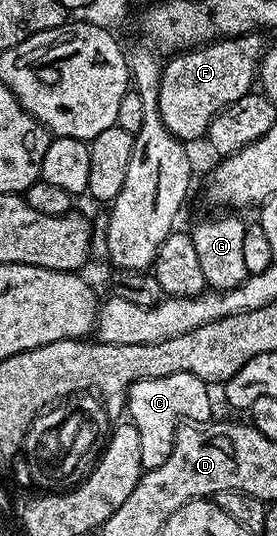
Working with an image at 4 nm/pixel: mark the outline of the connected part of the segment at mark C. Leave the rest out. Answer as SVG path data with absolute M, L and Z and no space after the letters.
M187 373L164 375L164 379L144 379L130 385L126 392L125 412L128 421L139 432L143 470L168 463L168 455L172 455L174 440L183 423L206 423L211 420L210 389L207 382Z

